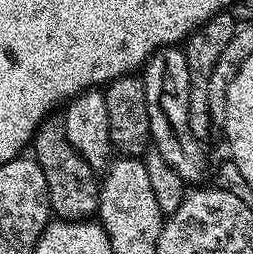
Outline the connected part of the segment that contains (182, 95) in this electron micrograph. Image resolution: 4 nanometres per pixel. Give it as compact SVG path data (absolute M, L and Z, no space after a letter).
M178 45L162 46L147 59L147 65L141 70L141 77L145 84L145 100L149 104L150 141L154 150L165 156L173 172L177 172L184 183L202 183L199 181L207 170L207 156L203 152L204 143L189 128L191 81L186 53Z

